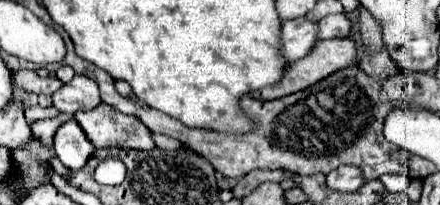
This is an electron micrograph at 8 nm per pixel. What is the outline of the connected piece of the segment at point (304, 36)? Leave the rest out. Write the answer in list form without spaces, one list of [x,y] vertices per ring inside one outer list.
[[[305,18],[285,20],[281,24],[281,38],[279,38],[279,52],[285,62],[295,62],[309,54],[309,48],[317,42],[317,24]]]

